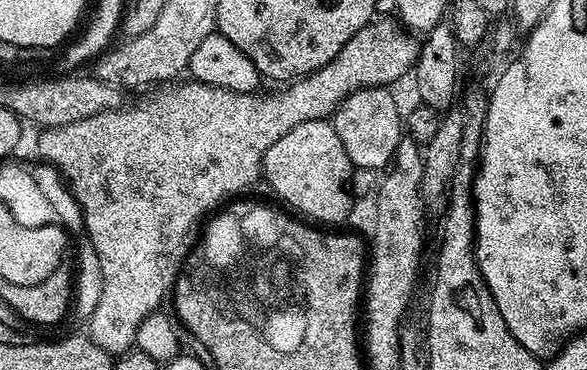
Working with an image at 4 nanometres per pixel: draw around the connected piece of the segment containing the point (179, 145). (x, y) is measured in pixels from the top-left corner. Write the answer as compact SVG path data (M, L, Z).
M378 18L369 24L365 24L346 43L344 50L340 50L340 54L336 54L336 58L332 58L332 62L328 62L320 70L310 72L304 77L279 87L282 88L279 92L265 92L265 90L233 92L232 90L224 90L220 86L208 86L207 84L201 84L199 80L186 78L181 82L170 82L165 86L158 86L153 90L147 91L145 93L147 96L143 100L136 101L135 104L127 103L116 110L101 112L92 118L84 118L80 122L72 122L68 126L47 128L39 131L38 152L42 155L39 157L43 161L53 164L62 173L70 191L74 194L75 200L78 201L78 207L82 210L84 232L90 235L87 236L88 242L95 248L95 252L99 256L103 286L101 287L100 300L96 305L95 312L88 319L90 340L96 342L96 346L100 346L105 352L111 354L131 351L135 347L134 339L136 338L136 330L140 326L140 322L144 322L144 318L148 318L148 314L159 311L165 305L162 303L165 300L167 303L168 297L173 293L174 284L178 281L178 272L186 260L186 255L196 243L200 225L217 209L214 208L217 204L224 203L229 196L234 196L237 192L242 192L245 188L252 187L257 180L260 180L260 177L263 175L262 157L268 154L268 150L272 150L274 143L280 142L280 138L284 138L284 134L288 134L288 130L300 126L300 122L312 122L313 120L324 120L333 117L334 112L340 106L340 102L344 102L344 98L348 98L348 94L352 94L356 90L394 86L394 83L405 72L407 75L413 69L414 63L418 60L419 47L419 37L415 33L403 28L397 19L381 20L381 18Z

